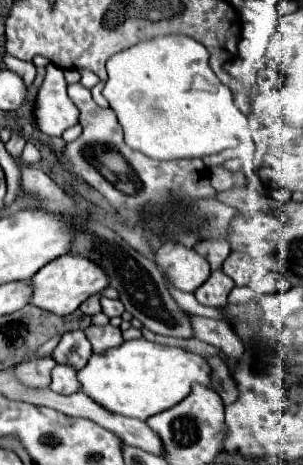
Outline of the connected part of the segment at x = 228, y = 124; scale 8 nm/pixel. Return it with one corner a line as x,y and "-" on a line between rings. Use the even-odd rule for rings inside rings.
166,35
138,43
110,57
106,71
108,81
102,95
116,113
126,145
152,159
164,161
220,153
232,145
226,133
246,127
246,119
242,123
246,115
234,105
232,91
212,73
208,51
192,37
-
178,85
200,87
178,91

